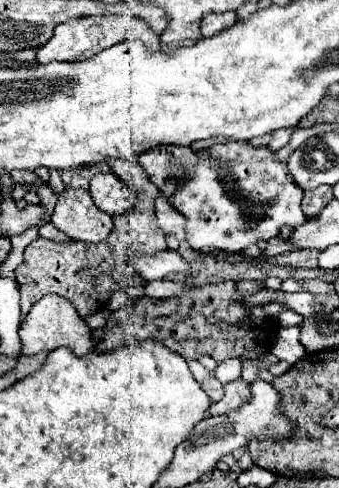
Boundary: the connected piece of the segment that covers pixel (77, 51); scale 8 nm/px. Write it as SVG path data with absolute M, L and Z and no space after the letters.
M83 16L83 18L73 18L69 22L59 24L59 28L53 32L51 40L37 50L37 62L47 64L53 60L63 60L63 62L85 60L123 40L143 40L149 50L159 50L159 46L161 46L159 34L155 34L145 22L141 22L141 18L135 18L135 16Z

